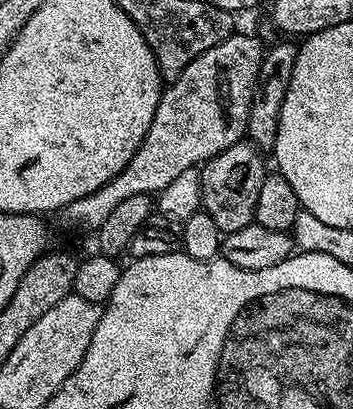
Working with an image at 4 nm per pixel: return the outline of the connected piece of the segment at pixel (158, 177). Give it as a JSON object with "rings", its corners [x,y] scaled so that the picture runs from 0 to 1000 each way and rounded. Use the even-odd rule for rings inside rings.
{"rings":[[[680,81],[649,86],[620,110],[586,120],[586,130],[564,130],[564,139],[552,139],[552,149],[541,149],[541,159],[530,159],[530,169],[518,169],[459,220],[439,286],[428,286],[428,315],[416,315],[416,335],[405,335],[382,384],[371,384],[365,401],[314,443],[303,443],[303,452],[173,509],[167,533],[176,550],[210,555],[218,565],[272,570],[292,540],[303,540],[309,523],[337,501],[337,491],[360,491],[360,482],[385,477],[442,479],[445,469],[473,462],[473,452],[484,452],[484,443],[496,443],[507,423],[544,408],[567,411],[598,384],[632,374],[632,364],[686,347],[697,337],[700,276],[711,276],[711,237],[722,227],[742,132],[745,112],[739,115],[734,98]]]}

